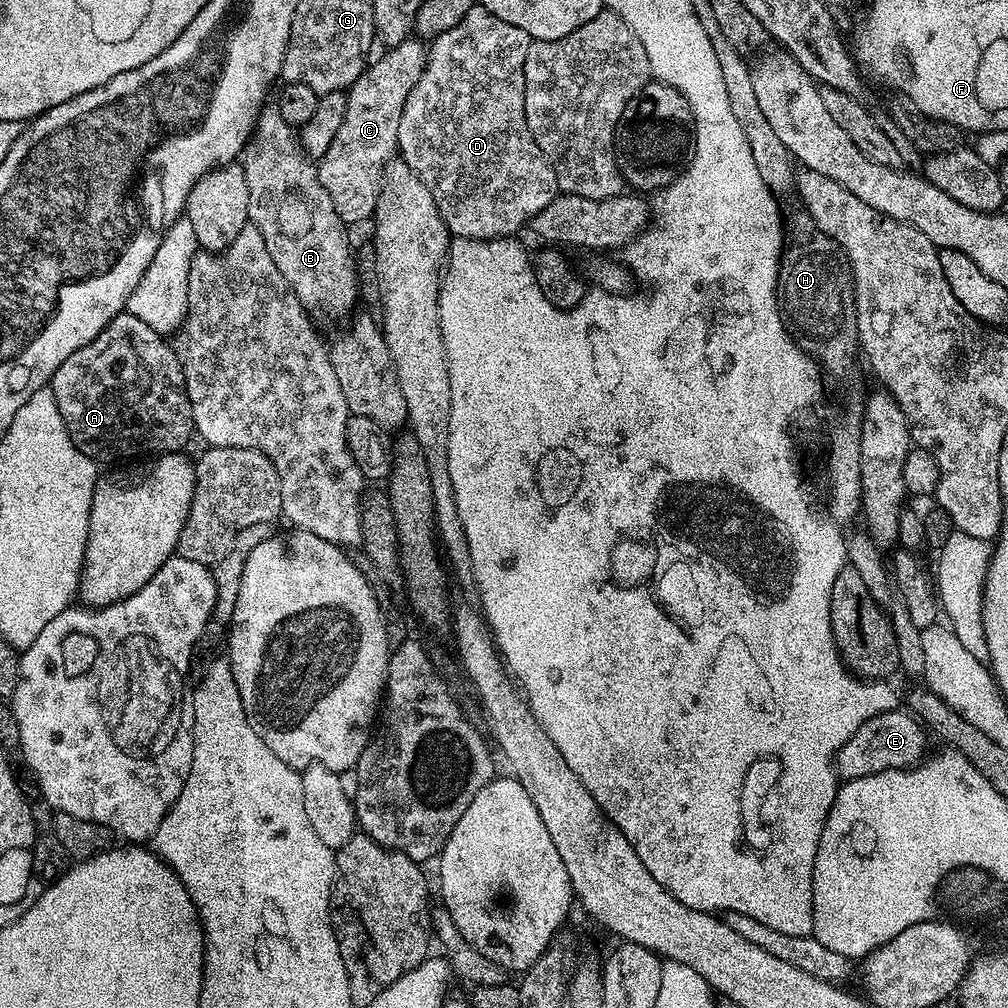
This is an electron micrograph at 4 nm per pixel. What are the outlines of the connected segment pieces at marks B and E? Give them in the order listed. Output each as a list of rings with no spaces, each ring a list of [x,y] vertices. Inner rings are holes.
[[[274,106],[260,109],[256,126],[252,130],[248,143],[244,146],[242,163],[246,174],[246,194],[250,194],[248,219],[262,234],[274,266],[300,299],[305,312],[320,316],[344,316],[355,304],[358,304],[358,264],[354,259],[354,248],[348,245],[346,225],[340,219],[334,202],[320,181],[317,165],[302,154],[297,133],[293,125],[282,119],[282,114]]]
[[[883,712],[858,726],[856,733],[838,749],[834,771],[841,781],[846,781],[866,778],[870,774],[878,774],[891,768],[911,769],[925,759],[924,747],[928,744],[927,739],[929,737],[924,725],[911,712]]]

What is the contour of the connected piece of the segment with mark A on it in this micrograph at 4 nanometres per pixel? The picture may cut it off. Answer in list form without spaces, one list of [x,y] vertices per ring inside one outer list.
[[[125,310],[118,313],[96,338],[86,342],[86,346],[74,350],[74,354],[70,354],[70,358],[66,358],[66,362],[62,362],[62,366],[58,366],[58,370],[54,370],[50,381],[54,402],[58,402],[60,416],[64,419],[64,425],[74,442],[74,446],[78,450],[82,450],[82,454],[86,454],[91,460],[103,462],[103,460],[112,460],[115,456],[136,458],[139,457],[136,456],[139,452],[152,452],[148,454],[180,452],[183,449],[183,444],[188,440],[188,435],[190,437],[193,435],[192,411],[190,410],[188,395],[184,389],[184,366],[178,352],[175,352],[164,340],[167,339],[161,333],[150,330],[150,326],[146,326],[146,322],[142,322],[142,318],[134,318],[134,314],[130,310]]]

